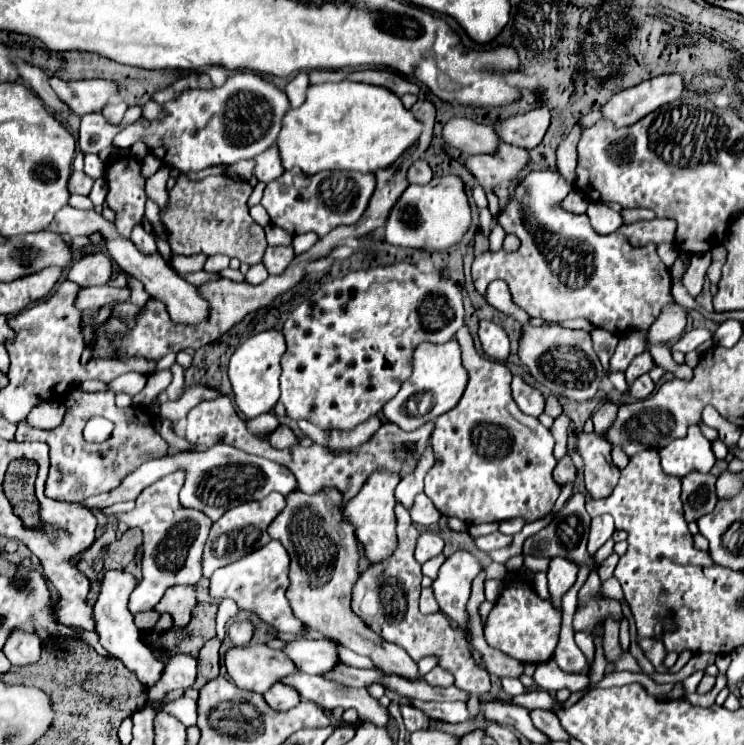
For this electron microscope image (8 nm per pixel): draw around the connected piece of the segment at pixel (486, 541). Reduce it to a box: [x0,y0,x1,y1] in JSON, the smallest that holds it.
[474,532,512,552]

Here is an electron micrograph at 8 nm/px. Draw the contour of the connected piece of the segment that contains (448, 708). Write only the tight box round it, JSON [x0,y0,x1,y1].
[408,698,470,724]

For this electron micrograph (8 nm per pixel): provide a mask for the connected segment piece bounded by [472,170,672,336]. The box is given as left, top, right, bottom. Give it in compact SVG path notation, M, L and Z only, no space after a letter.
M532 170L524 180L518 182L516 190L514 190L514 196L508 200L508 204L500 210L500 216L498 216L498 224L504 228L506 234L514 234L518 240L520 240L520 248L516 252L506 252L504 248L500 248L498 252L482 252L480 256L474 258L474 264L472 264L472 280L474 280L474 288L478 294L486 296L486 288L490 282L494 280L504 280L510 288L510 294L512 294L512 302L516 306L520 306L522 310L526 310L532 318L542 318L546 322L560 322L560 320L570 320L570 318L586 318L588 322L592 322L596 328L602 328L602 330L608 330L616 336L624 334L624 332L630 332L630 330L646 330L652 326L652 322L656 320L656 314L660 314L660 306L664 306L664 302L672 302L672 294L670 294L670 286L672 286L672 276L670 276L670 270L662 264L662 260L658 258L656 254L656 244L646 244L646 246L632 246L628 242L628 238L624 238L624 234L620 232L614 232L614 234L608 234L608 236L602 236L602 234L596 234L588 216L586 214L572 214L572 212L566 212L560 208L560 202L562 198L572 190L572 184L564 180L564 176L558 172L558 170Z

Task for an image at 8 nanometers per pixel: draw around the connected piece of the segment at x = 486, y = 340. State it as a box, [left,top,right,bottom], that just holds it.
[478,320,510,362]

